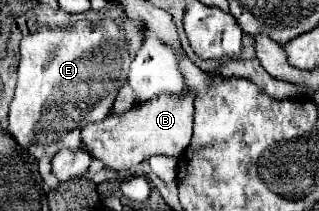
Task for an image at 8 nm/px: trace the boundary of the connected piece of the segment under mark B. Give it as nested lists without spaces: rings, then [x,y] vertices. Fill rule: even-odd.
[[[194,92],[180,94],[160,94],[148,102],[138,104],[136,108],[124,114],[110,114],[102,122],[88,124],[82,130],[82,140],[88,152],[102,160],[106,168],[128,170],[142,160],[152,156],[172,156],[178,158],[190,144],[192,138],[192,118],[194,118]]]

